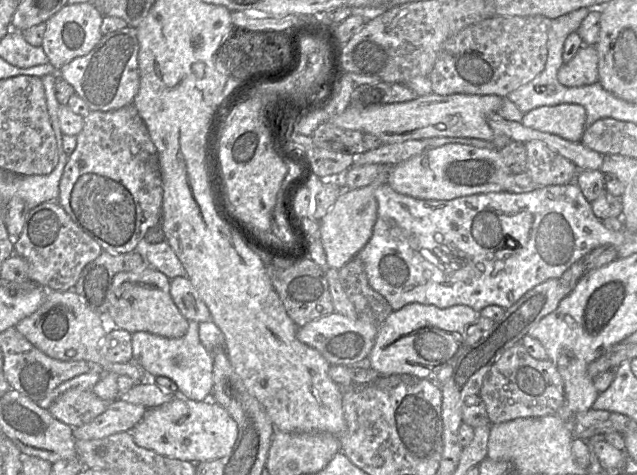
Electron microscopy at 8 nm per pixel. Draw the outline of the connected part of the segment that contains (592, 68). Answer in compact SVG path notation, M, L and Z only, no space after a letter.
M583 45L576 55L559 69L557 80L565 87L580 87L598 82L596 47Z

